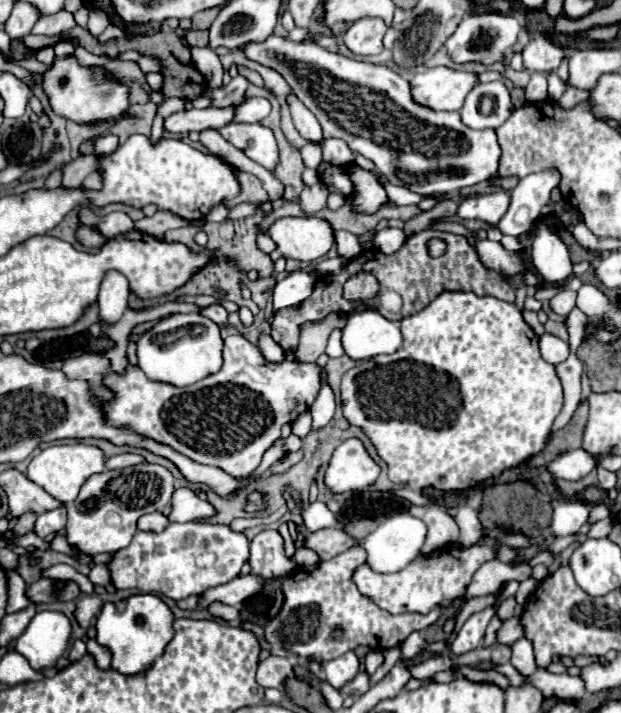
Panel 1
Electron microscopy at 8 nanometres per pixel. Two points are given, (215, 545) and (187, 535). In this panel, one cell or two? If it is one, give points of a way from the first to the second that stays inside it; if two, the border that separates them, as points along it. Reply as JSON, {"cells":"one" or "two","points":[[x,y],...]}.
{"cells":"one","points":[[202,532]]}

